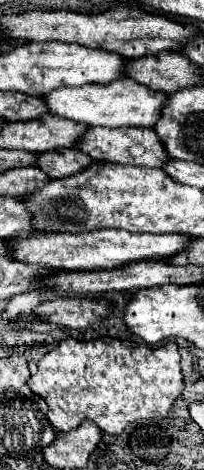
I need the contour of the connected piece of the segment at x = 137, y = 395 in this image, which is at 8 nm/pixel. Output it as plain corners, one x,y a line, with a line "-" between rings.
69,337
39,361
39,371
29,377
29,387
47,401
47,417
57,431
71,431
83,419
91,419
101,431
119,435
137,419
169,413
185,387
179,361
175,343
151,347
129,345
123,339
77,341

